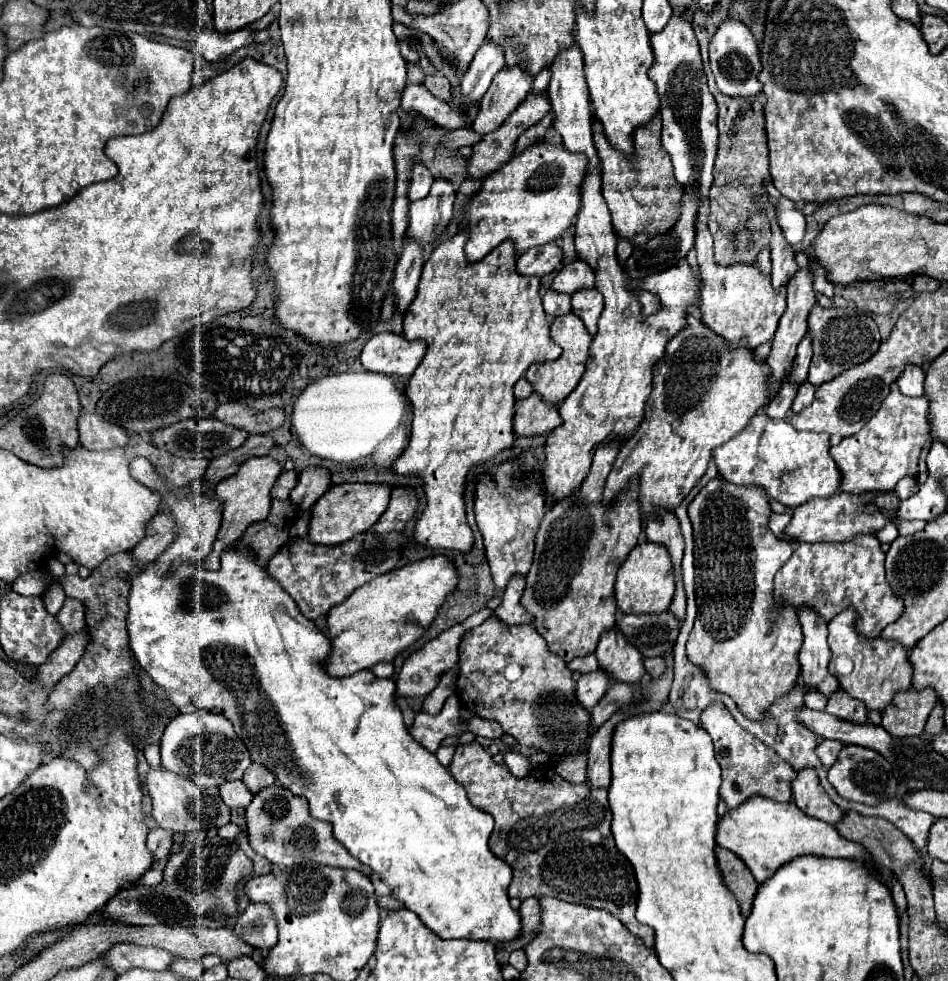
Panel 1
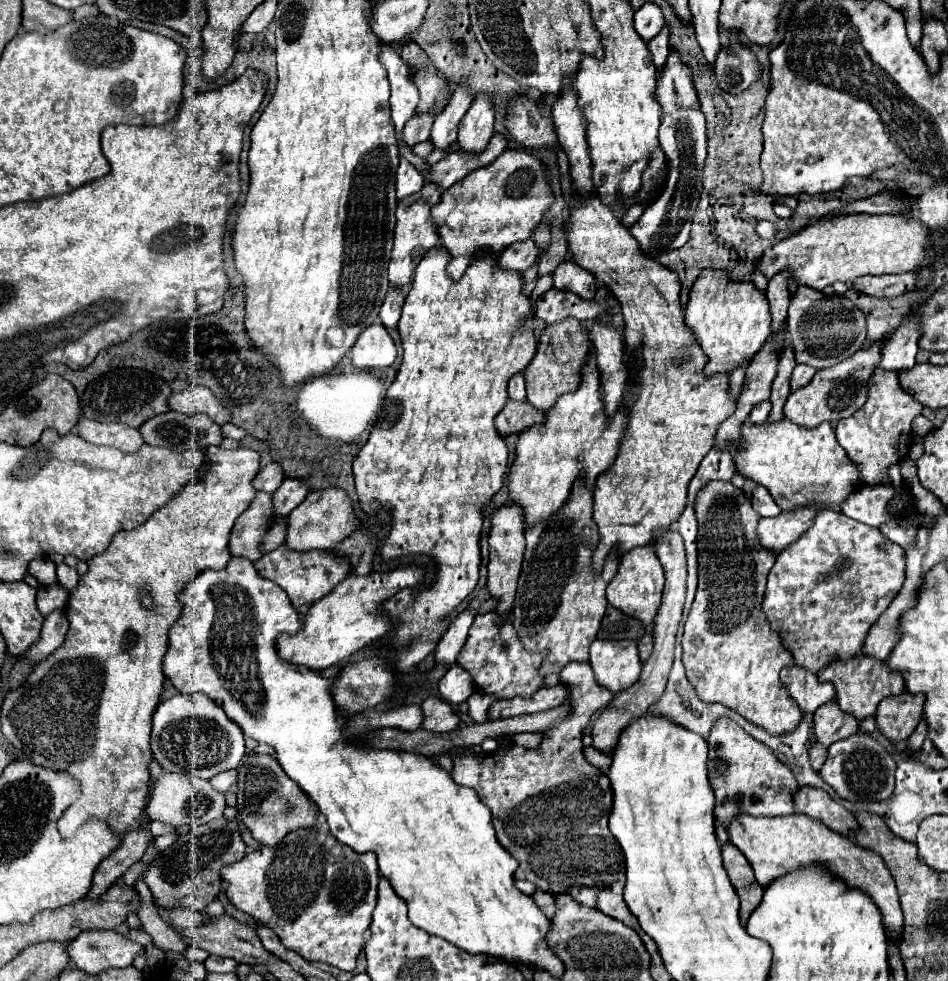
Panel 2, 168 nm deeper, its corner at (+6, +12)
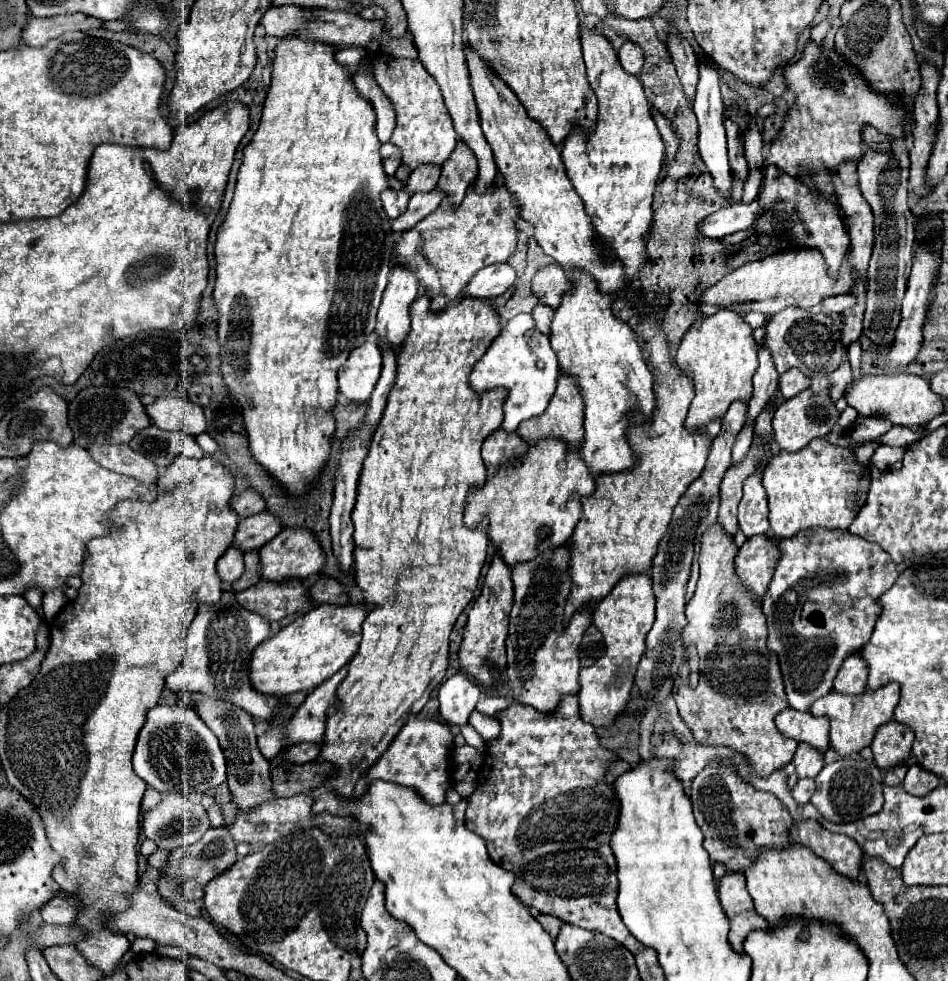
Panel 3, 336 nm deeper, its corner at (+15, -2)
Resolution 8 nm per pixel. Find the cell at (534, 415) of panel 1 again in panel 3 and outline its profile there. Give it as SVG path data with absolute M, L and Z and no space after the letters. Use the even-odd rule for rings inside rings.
M503 428L489 434L483 442L483 460L487 466L487 476L495 474L501 462L523 456L529 450L529 442L519 438L517 432L507 432Z

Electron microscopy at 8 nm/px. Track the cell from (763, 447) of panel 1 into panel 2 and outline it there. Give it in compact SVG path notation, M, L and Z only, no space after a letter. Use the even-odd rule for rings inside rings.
M788 420L760 426L744 424L734 464L740 474L766 486L784 512L806 506L818 510L836 508L850 492L860 488L858 466L846 456L846 450L838 446L836 432L830 424L820 424L818 428L794 426Z

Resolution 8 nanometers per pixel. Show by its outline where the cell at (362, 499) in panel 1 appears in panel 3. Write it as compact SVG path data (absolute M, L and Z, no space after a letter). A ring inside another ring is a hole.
M283 528L273 540L269 540L261 550L261 564L263 572L261 576L267 580L285 580L285 578L309 578L313 574L319 574L325 566L325 552L319 546L319 540L313 532L305 528Z

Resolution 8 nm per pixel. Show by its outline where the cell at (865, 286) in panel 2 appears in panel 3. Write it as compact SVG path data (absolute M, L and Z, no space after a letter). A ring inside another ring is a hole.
M841 294L841 296L831 296L823 302L825 312L845 312L855 306L855 296L853 294Z

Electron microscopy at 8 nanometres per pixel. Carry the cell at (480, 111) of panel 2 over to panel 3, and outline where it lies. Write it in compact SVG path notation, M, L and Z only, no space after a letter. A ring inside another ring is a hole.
M457 140L455 150L443 162L437 186L445 194L453 196L453 204L457 206L475 178L477 178L477 160L473 158L473 152L469 152L469 146L463 140Z

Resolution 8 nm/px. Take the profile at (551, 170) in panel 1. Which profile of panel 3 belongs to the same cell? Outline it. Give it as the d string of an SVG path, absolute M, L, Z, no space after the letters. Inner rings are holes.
M497 182L495 188L485 194L477 194L471 186L459 206L453 206L451 198L443 198L443 202L439 204L439 208L433 214L429 214L421 222L417 222L417 226L413 226L411 230L405 230L401 240L395 246L395 262L413 270L417 274L419 282L431 294L431 308L443 310L451 300L463 296L465 286L481 268L485 268L489 264L497 264L497 262L507 262L507 258L515 254L515 248L517 248L515 222L517 222L517 218L519 218L517 198L513 192L509 192L505 188L505 184Z

